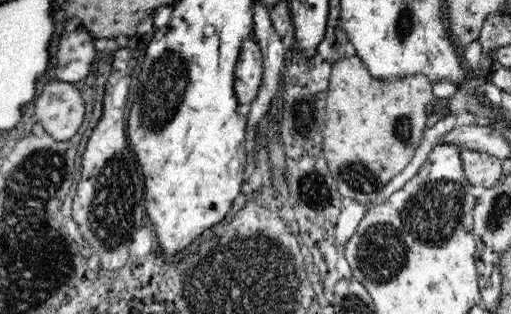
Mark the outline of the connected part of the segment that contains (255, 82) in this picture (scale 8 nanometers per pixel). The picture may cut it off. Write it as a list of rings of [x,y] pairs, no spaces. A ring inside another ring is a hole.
[[[248,38],[242,43],[239,61],[234,66],[233,79],[233,90],[238,102],[246,108],[258,96],[262,74],[262,51],[254,38]]]

